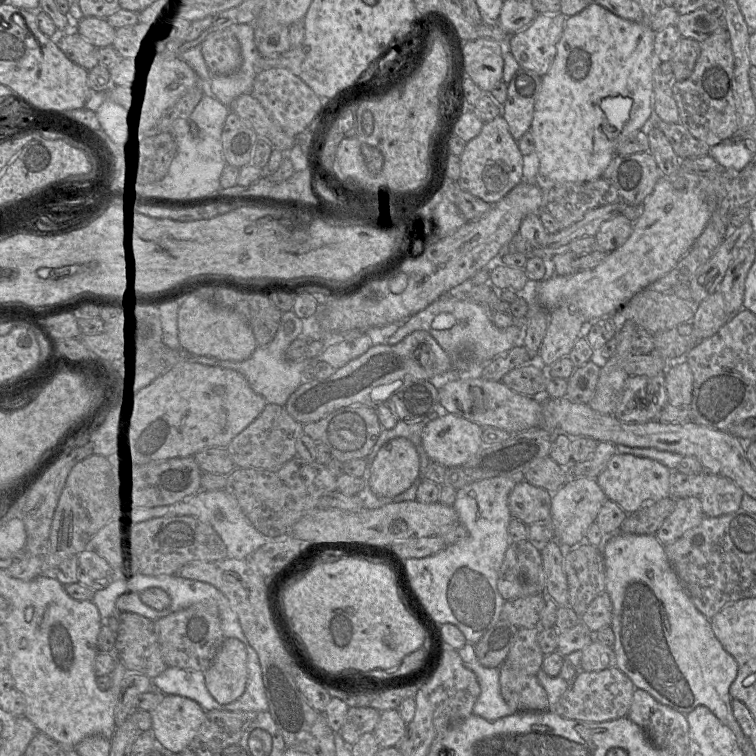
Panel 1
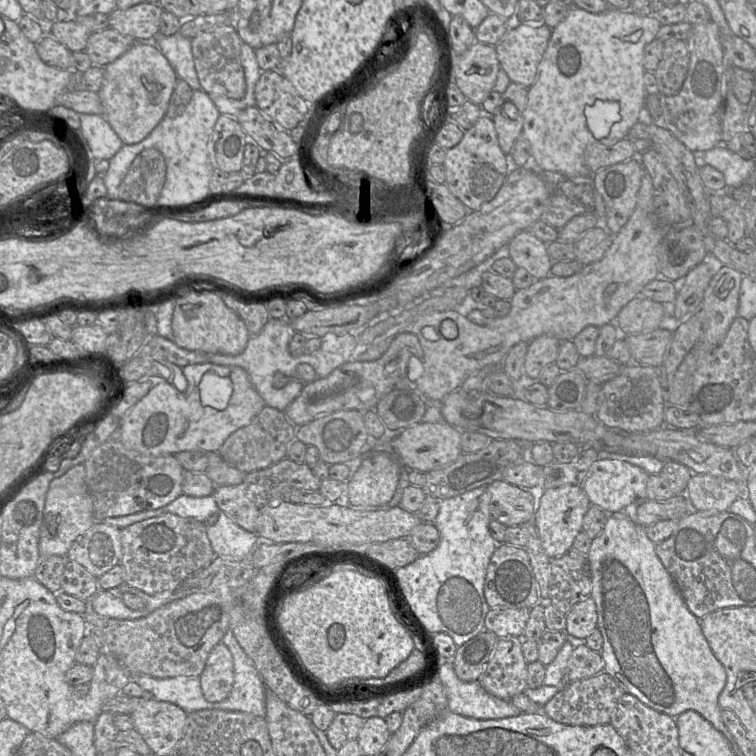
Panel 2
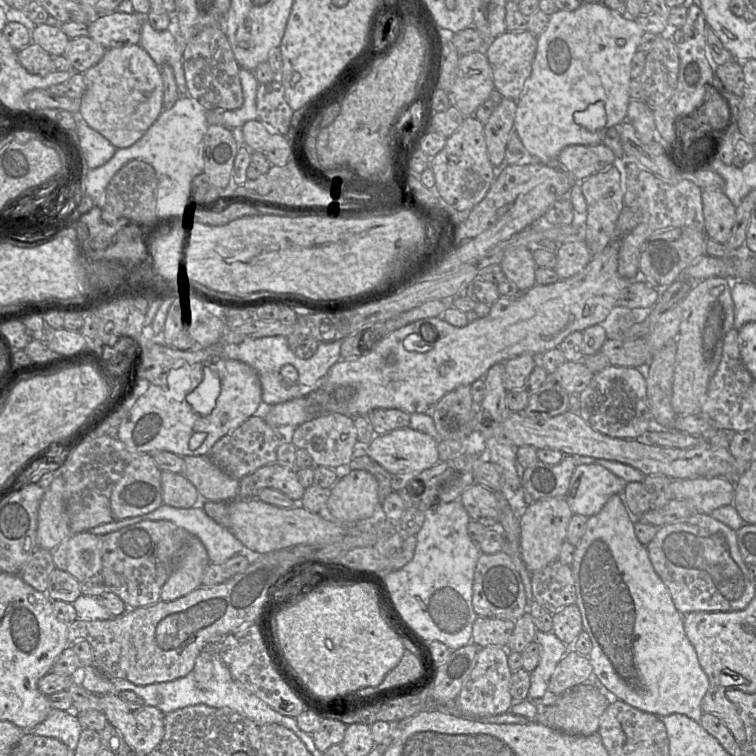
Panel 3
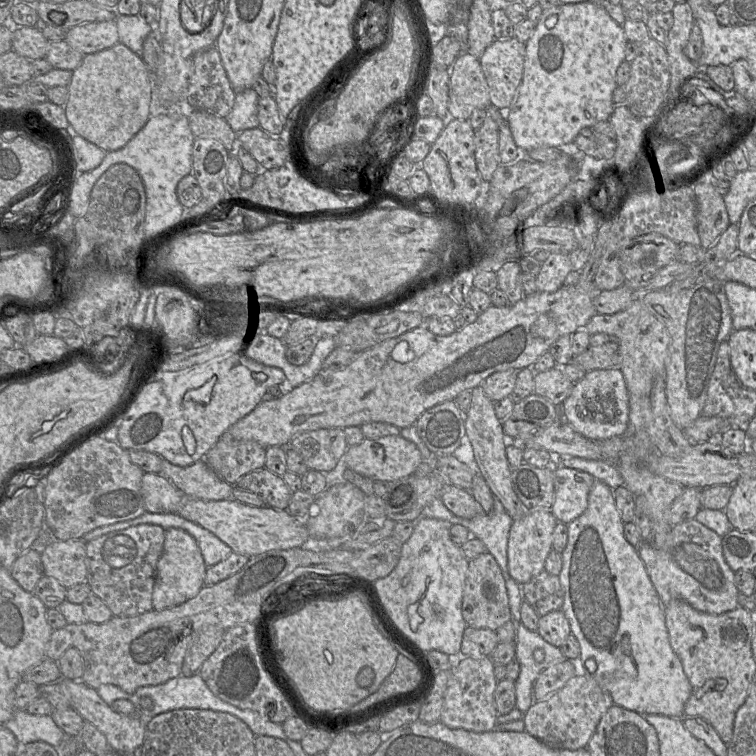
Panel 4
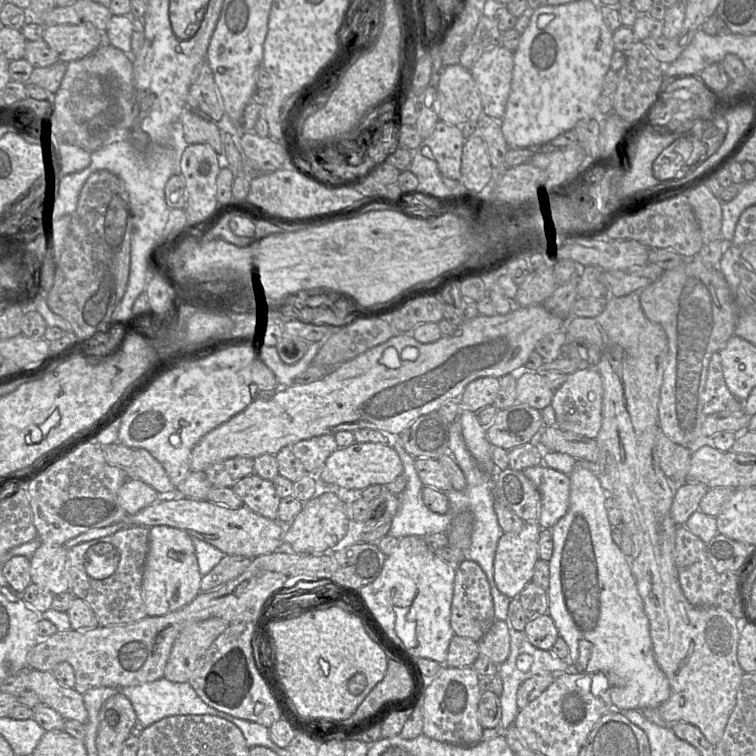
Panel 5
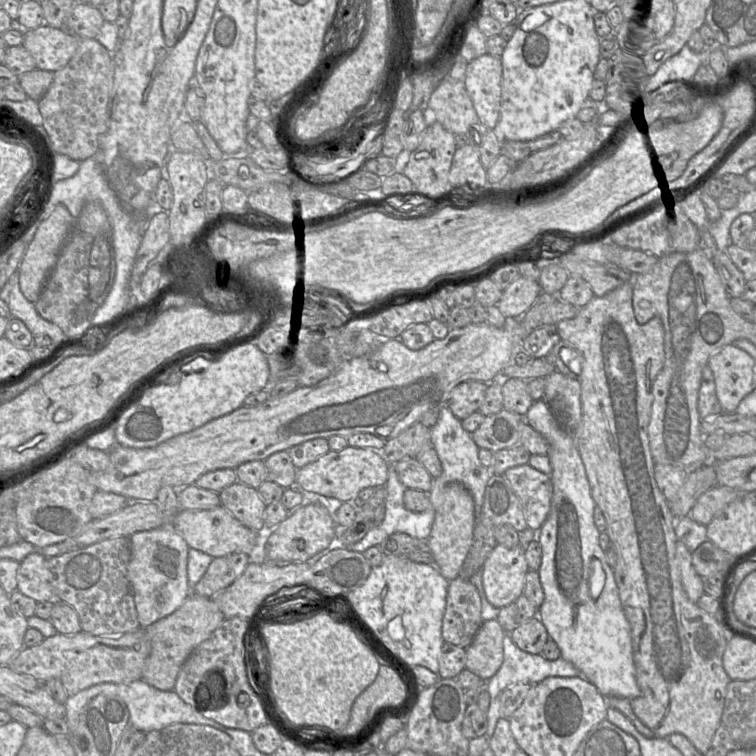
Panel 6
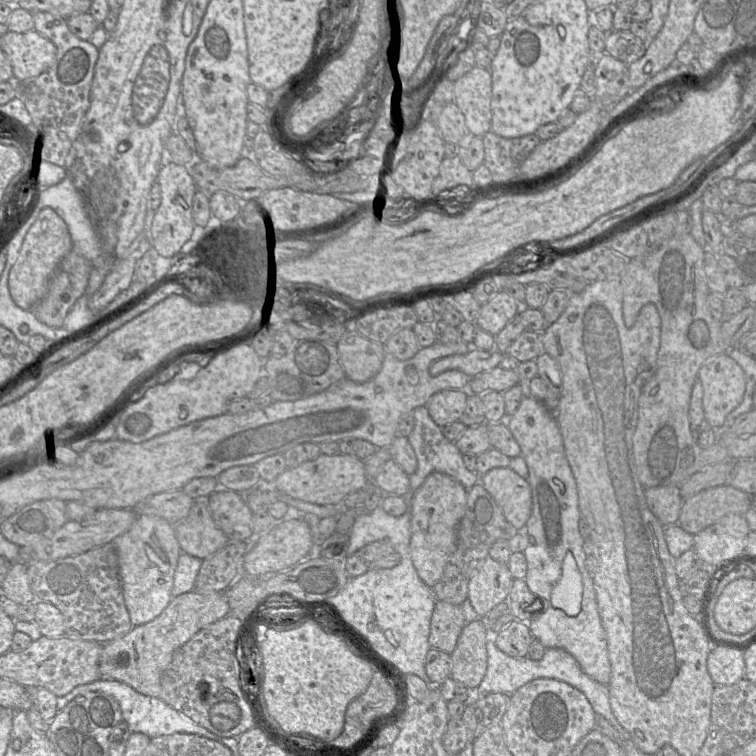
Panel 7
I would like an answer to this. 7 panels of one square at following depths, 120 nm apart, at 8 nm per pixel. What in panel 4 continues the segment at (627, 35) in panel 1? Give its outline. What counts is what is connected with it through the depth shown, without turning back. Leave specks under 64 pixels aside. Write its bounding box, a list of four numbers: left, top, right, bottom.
[505,3,627,152]

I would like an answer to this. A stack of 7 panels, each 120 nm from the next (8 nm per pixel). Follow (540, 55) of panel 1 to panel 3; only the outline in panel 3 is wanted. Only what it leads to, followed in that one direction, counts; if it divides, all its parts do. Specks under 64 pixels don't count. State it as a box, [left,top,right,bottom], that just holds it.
[485,31,537,100]

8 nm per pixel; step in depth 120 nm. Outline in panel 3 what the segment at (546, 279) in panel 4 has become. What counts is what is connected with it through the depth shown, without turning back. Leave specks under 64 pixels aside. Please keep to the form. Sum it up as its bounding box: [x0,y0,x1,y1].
[554,240,593,280]

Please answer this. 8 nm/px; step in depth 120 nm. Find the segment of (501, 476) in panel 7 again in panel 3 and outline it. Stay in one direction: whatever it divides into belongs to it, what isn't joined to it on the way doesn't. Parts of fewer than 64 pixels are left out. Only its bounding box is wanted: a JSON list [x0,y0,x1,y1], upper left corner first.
[565,464,627,517]

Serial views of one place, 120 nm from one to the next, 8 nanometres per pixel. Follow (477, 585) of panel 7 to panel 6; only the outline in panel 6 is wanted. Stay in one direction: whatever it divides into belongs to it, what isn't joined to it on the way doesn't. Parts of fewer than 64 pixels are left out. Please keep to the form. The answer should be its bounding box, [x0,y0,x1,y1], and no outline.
[482,544,529,608]

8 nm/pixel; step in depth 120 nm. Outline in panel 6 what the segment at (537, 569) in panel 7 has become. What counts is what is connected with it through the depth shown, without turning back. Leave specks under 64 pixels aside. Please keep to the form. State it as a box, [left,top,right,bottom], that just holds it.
[524,400,640,699]

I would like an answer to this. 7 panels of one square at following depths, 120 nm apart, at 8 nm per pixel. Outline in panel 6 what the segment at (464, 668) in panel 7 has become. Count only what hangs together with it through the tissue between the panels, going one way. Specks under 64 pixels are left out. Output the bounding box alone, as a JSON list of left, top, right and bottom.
[465,619,506,681]

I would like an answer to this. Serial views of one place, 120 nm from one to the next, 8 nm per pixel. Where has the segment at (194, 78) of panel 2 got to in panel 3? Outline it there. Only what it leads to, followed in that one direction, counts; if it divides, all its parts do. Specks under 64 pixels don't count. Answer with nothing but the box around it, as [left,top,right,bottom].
[139,17,190,97]

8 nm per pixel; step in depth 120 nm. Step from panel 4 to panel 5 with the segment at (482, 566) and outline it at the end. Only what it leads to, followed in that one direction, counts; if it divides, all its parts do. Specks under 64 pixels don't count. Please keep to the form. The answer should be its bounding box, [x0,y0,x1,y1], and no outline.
[450,561,495,642]

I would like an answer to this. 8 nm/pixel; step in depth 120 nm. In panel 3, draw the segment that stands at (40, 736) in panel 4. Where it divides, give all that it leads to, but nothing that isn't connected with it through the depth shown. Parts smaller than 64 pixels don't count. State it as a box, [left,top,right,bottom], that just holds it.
[25,709,82,751]

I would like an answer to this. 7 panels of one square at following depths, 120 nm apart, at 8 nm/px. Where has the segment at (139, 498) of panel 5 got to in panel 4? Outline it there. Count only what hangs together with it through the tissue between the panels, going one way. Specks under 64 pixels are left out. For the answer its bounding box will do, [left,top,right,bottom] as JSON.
[142,473,184,513]

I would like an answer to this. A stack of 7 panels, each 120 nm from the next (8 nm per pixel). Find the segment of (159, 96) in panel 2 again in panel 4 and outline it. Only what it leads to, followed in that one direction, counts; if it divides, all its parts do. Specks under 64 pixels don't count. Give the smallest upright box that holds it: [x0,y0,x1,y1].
[64,42,151,152]

